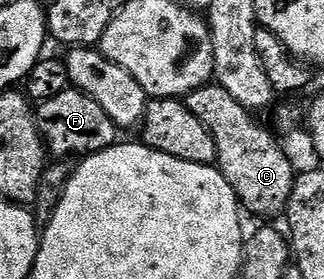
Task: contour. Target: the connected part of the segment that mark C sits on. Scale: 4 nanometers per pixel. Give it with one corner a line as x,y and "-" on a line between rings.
213,81
183,96
182,101
190,113
198,117
210,129
216,146
215,166
219,167
222,177
234,189
241,208
252,215
261,215
261,220
272,221
275,215
283,216
288,209
290,193
296,184
297,168
292,168
288,155
276,144
276,139
256,123
257,116
242,106
226,89

